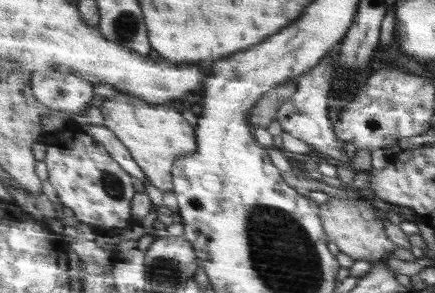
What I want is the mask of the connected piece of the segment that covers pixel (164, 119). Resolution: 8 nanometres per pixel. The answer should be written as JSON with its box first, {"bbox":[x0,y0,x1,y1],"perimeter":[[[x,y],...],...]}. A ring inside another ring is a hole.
{"bbox":[99,93,198,193],"perimeter":[[[120,93],[115,99],[106,98],[99,106],[104,125],[127,147],[129,156],[142,168],[149,182],[163,193],[174,190],[173,166],[175,159],[195,153],[198,144],[193,126],[175,108],[155,105],[141,98]]]}

